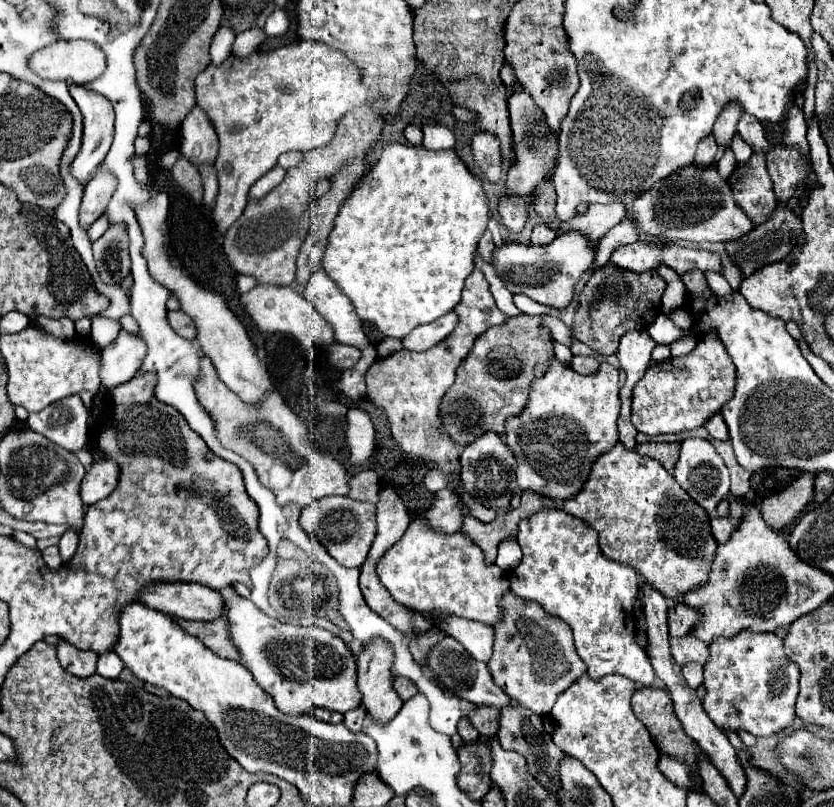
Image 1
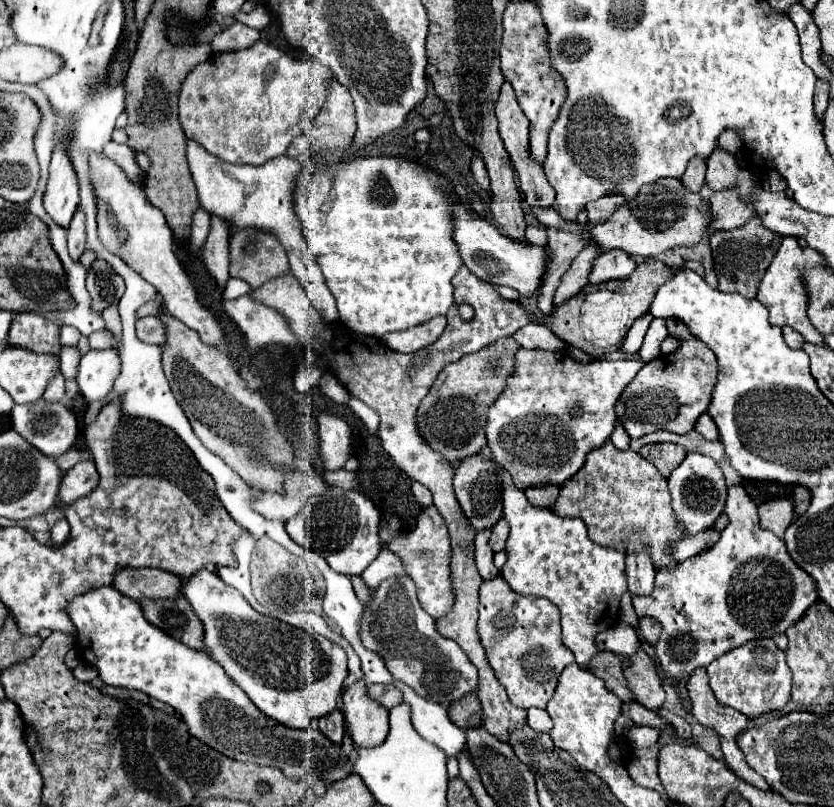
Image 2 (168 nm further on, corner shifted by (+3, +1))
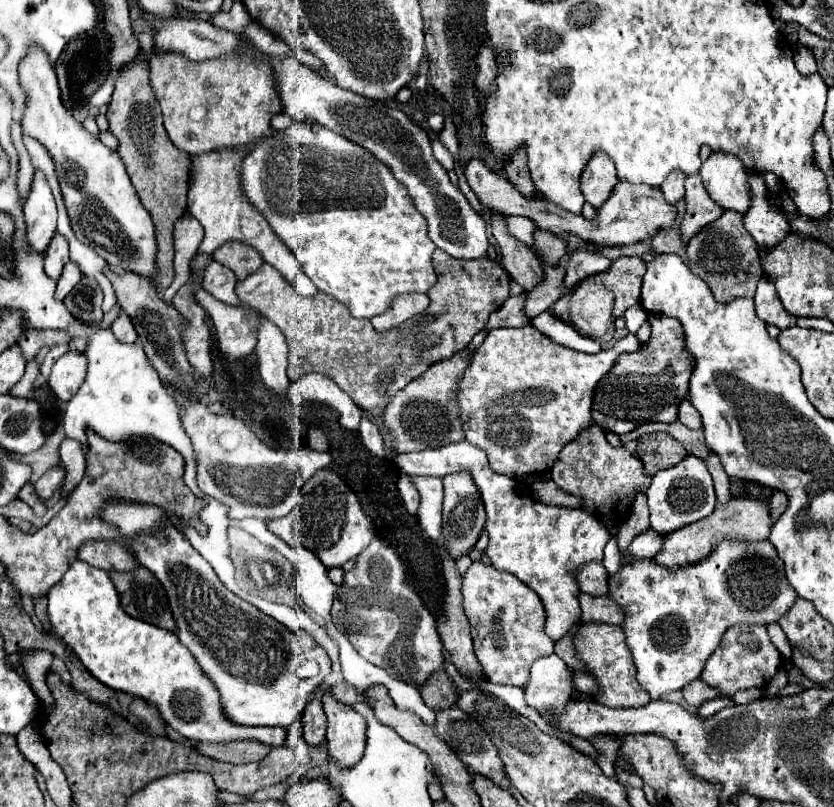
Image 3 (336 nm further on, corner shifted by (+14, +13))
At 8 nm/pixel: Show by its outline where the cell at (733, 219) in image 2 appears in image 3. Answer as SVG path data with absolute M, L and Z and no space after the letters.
M698 174L686 178L684 200L686 200L686 216L680 224L680 238L684 244L688 244L688 240L696 236L706 224L720 218L722 210L712 202L712 198L708 198L708 192L704 190Z

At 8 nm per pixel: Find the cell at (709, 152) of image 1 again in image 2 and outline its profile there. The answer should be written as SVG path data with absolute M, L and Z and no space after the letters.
M691 158L687 164L687 170L683 174L683 184L691 190L691 192L699 192L705 184L705 170L707 170L707 162L705 158Z

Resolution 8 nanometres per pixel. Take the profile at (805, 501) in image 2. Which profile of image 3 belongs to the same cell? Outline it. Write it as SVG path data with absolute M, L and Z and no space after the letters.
M774 492L772 500L770 500L770 518L776 522L776 518L780 518L780 514L786 510L788 506L788 498L784 496L784 492Z

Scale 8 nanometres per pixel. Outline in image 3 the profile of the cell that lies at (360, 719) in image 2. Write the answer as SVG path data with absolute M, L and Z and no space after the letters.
M328 690L322 694L322 704L328 716L328 756L338 768L352 768L360 762L366 746L364 718L350 706L340 704Z

